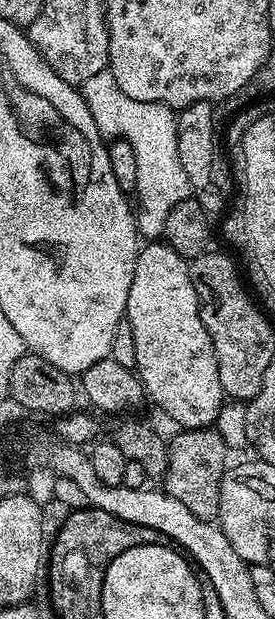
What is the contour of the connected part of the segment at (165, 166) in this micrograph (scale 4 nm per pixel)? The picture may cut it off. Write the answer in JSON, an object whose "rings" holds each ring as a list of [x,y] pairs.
{"rings":[[[109,69],[100,73],[92,73],[88,81],[80,85],[84,101],[88,105],[88,113],[92,113],[92,121],[96,121],[96,129],[110,141],[124,141],[136,153],[136,222],[138,234],[143,240],[158,241],[166,234],[168,213],[180,205],[180,201],[191,198],[190,182],[184,177],[184,169],[180,165],[178,156],[178,121],[173,107],[166,107],[162,103],[149,103],[148,101],[132,101],[120,85],[116,85],[116,77],[112,77]]]}

